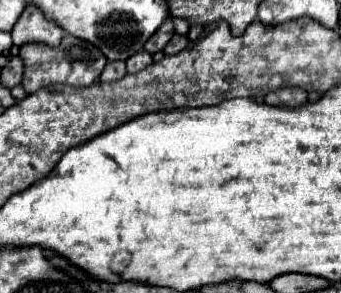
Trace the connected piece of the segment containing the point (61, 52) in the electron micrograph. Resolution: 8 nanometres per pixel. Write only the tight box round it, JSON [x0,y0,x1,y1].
[20,34,108,94]

